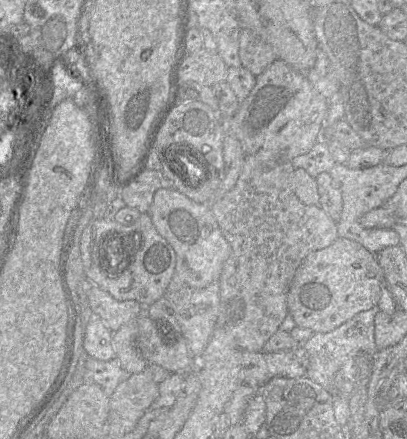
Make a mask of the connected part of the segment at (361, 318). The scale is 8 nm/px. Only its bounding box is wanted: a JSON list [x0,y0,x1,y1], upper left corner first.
[302,305,380,396]

